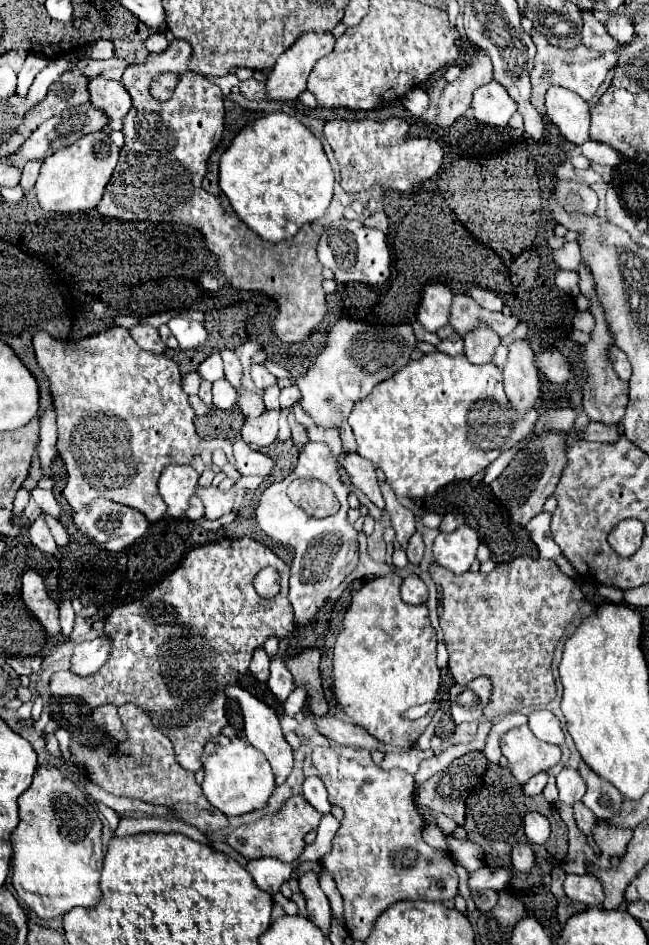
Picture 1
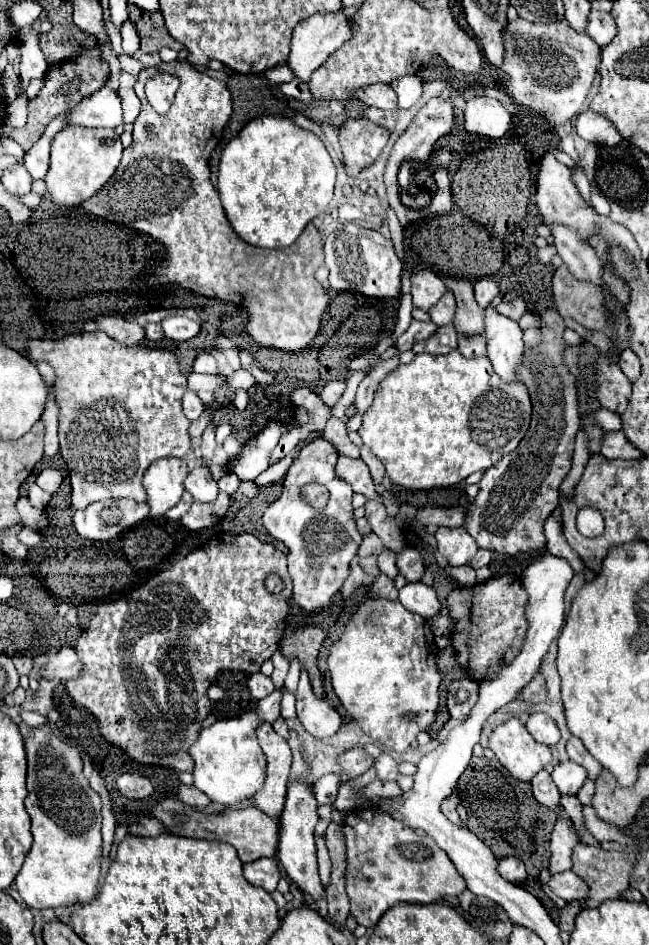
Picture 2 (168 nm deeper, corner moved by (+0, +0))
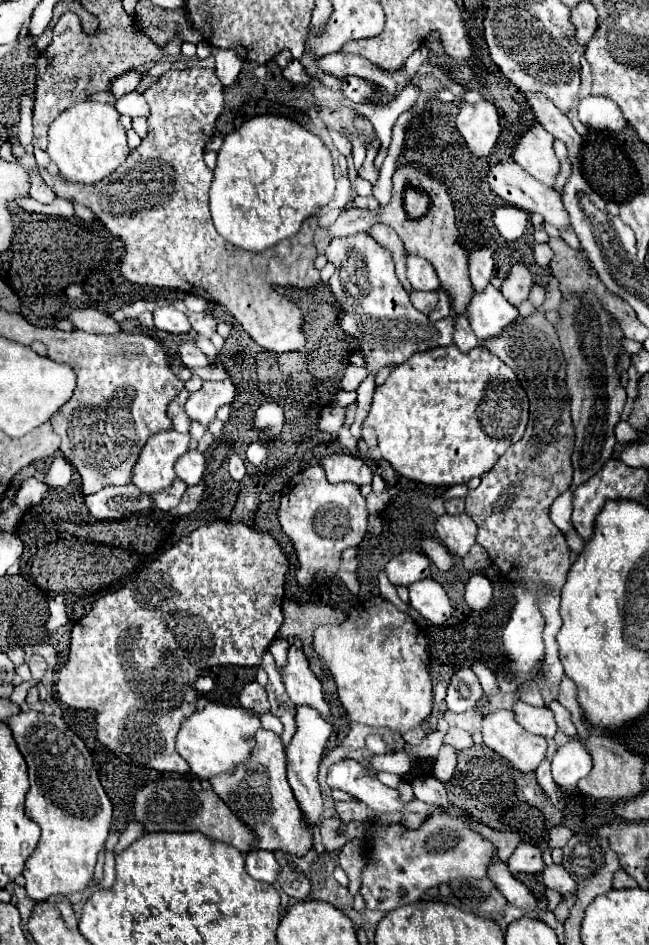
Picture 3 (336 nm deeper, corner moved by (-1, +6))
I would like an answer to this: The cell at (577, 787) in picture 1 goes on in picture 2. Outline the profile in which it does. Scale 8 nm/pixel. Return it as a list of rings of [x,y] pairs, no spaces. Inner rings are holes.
[[[567,760],[567,762],[557,764],[551,776],[561,796],[575,796],[587,778],[587,772],[583,770],[583,766]]]

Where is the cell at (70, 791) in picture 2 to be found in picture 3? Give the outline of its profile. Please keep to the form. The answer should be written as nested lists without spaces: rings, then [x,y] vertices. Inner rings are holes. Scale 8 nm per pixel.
[[[20,710],[6,724],[28,764],[30,790],[26,792],[26,816],[42,830],[36,850],[26,860],[26,892],[38,902],[52,894],[78,892],[90,886],[96,856],[108,838],[112,822],[112,802],[100,784],[92,754],[60,716]]]

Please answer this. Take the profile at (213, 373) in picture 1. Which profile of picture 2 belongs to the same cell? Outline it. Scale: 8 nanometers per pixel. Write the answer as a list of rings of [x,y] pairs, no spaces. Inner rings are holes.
[[[203,352],[197,356],[195,364],[193,364],[193,370],[195,372],[203,372],[203,374],[217,374],[219,368],[217,368],[217,360],[211,352]]]

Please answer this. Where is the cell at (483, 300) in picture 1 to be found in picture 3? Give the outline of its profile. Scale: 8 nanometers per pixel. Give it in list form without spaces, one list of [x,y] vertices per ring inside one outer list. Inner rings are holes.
[[[476,246],[468,256],[468,276],[474,290],[482,290],[488,282],[492,270],[492,250],[486,246]]]

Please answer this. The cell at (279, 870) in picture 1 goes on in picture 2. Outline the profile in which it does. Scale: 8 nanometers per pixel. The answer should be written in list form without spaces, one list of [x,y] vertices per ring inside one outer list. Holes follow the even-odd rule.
[[[259,858],[251,864],[243,866],[243,874],[249,880],[249,884],[259,886],[267,892],[275,892],[277,884],[281,880],[281,870],[279,862],[275,858]]]

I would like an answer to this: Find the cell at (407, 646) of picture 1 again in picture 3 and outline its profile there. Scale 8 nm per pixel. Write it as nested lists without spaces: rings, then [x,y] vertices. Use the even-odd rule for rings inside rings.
[[[370,598],[356,606],[348,618],[340,624],[324,624],[314,632],[314,650],[325,664],[336,682],[338,698],[350,720],[392,728],[398,734],[408,732],[430,714],[432,710],[432,680],[428,676],[428,652],[426,638],[420,636],[416,622],[400,612],[394,604],[384,598]]]

